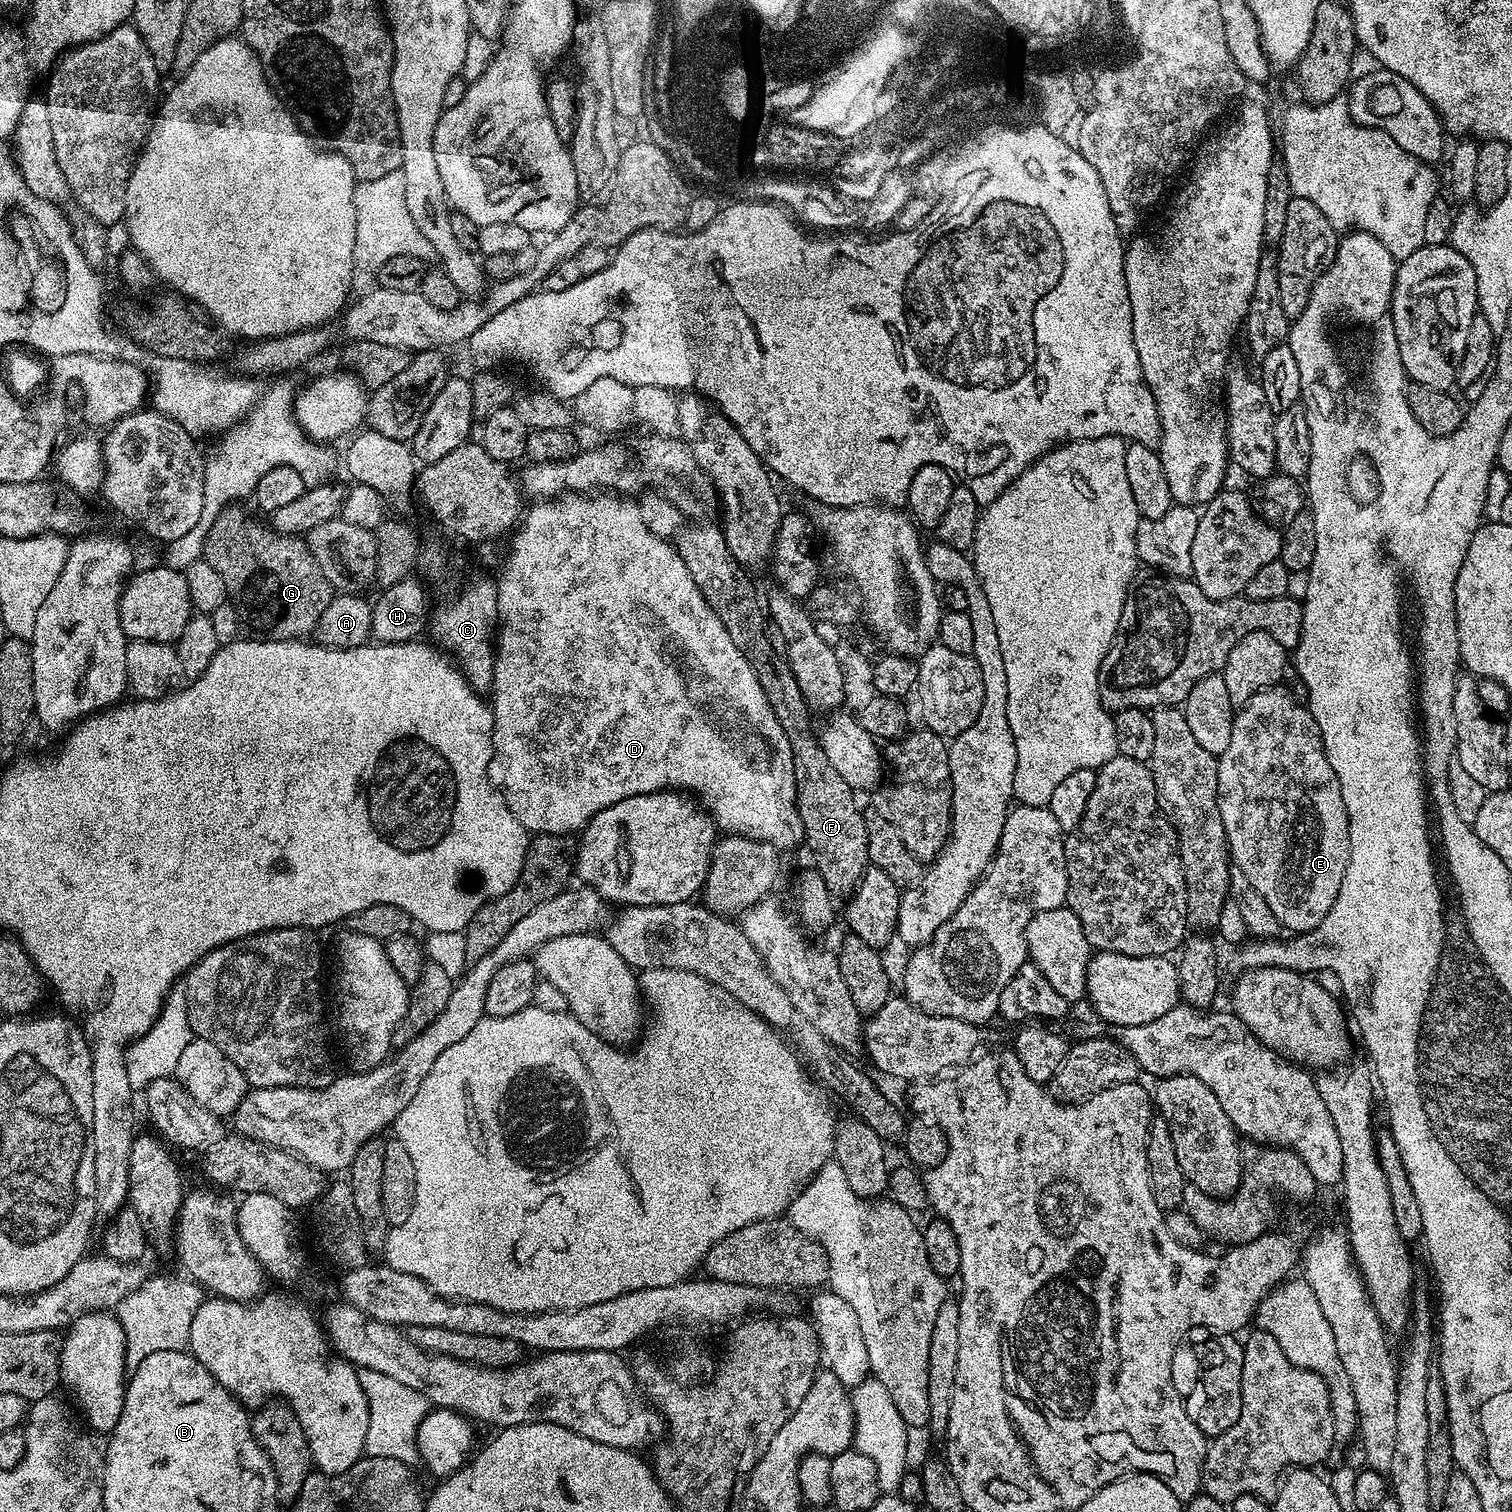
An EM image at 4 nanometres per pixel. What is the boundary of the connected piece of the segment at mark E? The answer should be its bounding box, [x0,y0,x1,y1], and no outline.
[1216,686,1350,934]

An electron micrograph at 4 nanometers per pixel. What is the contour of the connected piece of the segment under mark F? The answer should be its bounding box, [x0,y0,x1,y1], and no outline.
[674,522,870,898]

